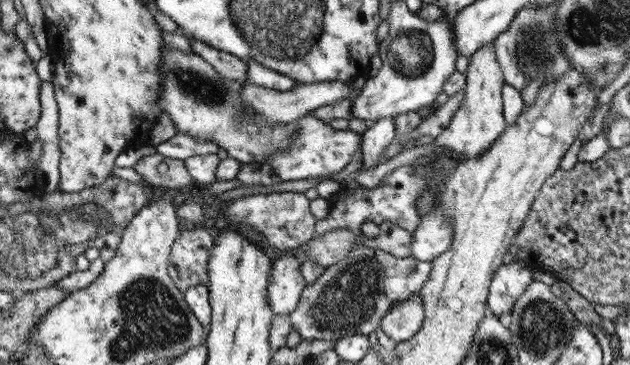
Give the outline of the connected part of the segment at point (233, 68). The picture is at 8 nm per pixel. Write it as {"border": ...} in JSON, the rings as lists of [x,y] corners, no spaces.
{"border":[[[185,36],[189,38],[195,53],[207,63],[211,63],[219,75],[229,79],[229,81],[237,81],[242,85],[247,84],[247,64],[240,57],[226,51],[219,51],[219,49],[215,49],[211,45],[195,39],[195,37]]]}

